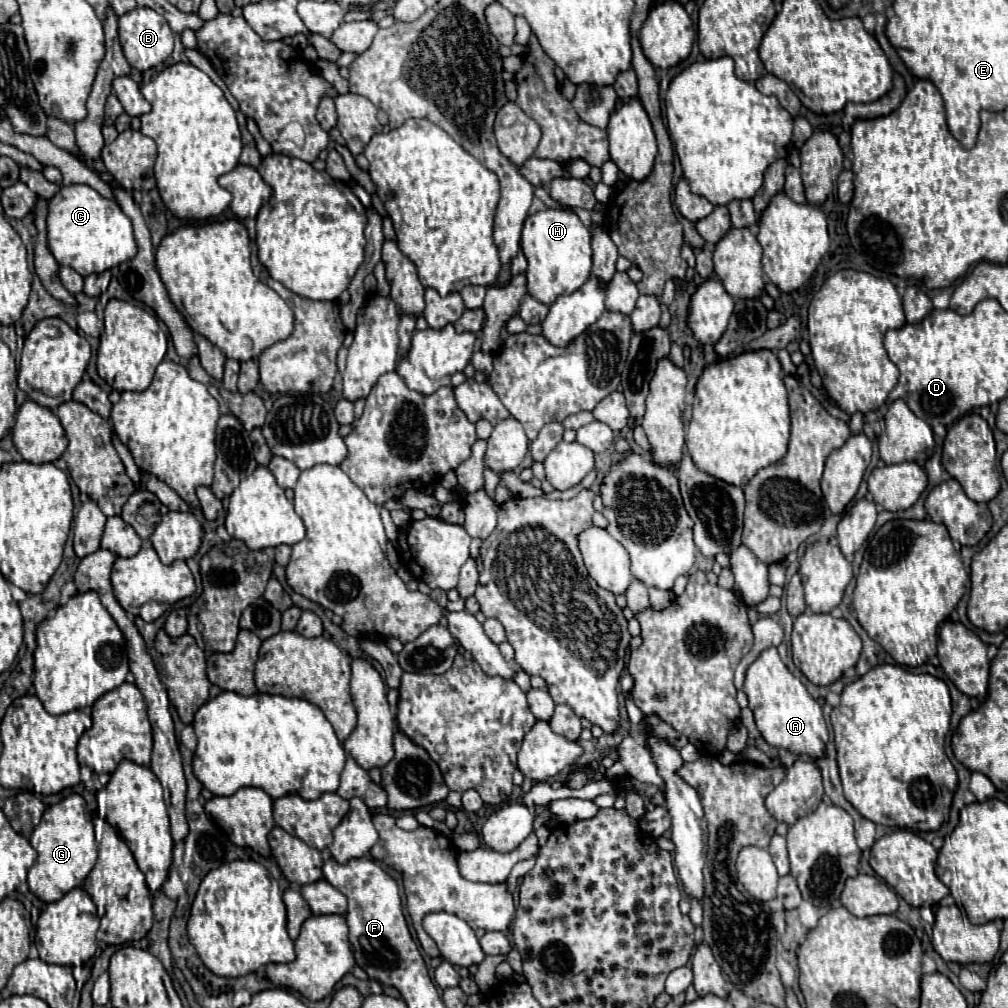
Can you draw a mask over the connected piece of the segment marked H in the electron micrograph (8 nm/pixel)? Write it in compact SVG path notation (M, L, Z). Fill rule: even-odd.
M546 208L526 218L520 248L528 260L528 294L544 304L552 304L562 294L576 292L592 272L592 234L572 210Z

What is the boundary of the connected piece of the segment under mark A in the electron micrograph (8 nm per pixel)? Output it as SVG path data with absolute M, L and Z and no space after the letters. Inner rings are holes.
M774 646L762 650L760 656L748 666L744 694L748 696L748 706L754 712L756 728L770 746L788 748L794 754L806 754L810 758L822 756L828 742L828 728L822 708L808 694L806 686L786 668Z

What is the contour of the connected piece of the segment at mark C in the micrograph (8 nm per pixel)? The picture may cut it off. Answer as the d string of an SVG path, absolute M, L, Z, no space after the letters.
M84 184L60 186L60 190L48 200L48 248L60 266L72 266L80 276L110 270L136 256L136 240L132 234L130 218L114 200L100 196L96 190Z

